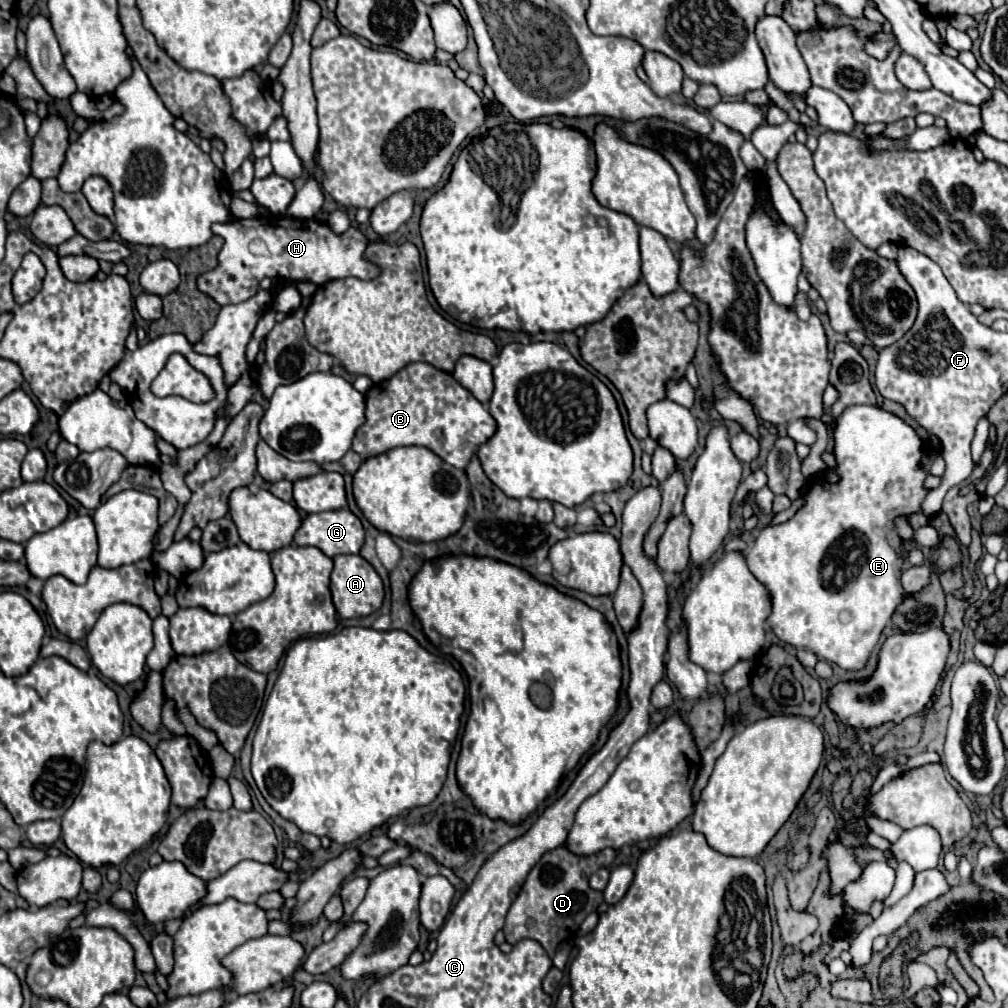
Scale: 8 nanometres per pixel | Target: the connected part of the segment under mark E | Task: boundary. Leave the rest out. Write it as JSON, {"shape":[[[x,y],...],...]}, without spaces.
{"shape":[[[878,406],[846,408],[838,418],[834,442],[840,482],[830,484],[820,478],[812,480],[812,488],[806,494],[806,506],[788,522],[766,526],[746,554],[746,564],[770,596],[772,612],[768,624],[782,642],[788,642],[794,648],[812,650],[818,658],[824,658],[842,670],[862,670],[896,606],[906,598],[900,584],[906,550],[894,528],[894,516],[920,512],[920,502],[926,496],[926,490],[922,488],[926,472],[918,468],[922,440],[906,422]]]}

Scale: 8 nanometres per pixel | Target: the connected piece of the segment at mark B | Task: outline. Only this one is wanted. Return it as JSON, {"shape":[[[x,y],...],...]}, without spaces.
{"shape":[[[414,362],[390,380],[374,384],[366,394],[366,422],[358,428],[352,450],[364,460],[398,446],[424,446],[444,462],[466,468],[476,450],[496,432],[490,412],[448,372],[430,364]]]}

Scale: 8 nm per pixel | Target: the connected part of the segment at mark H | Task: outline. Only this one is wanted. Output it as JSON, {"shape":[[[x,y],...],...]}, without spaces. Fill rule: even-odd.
{"shape":[[[250,218],[250,220],[232,220],[232,222],[224,222],[224,224],[212,224],[212,232],[224,238],[224,248],[220,250],[218,266],[212,272],[202,274],[198,278],[198,288],[202,292],[210,294],[220,306],[238,304],[238,302],[252,298],[256,294],[262,278],[284,278],[284,280],[290,278],[292,282],[312,282],[312,284],[320,286],[320,284],[326,284],[328,280],[346,278],[346,276],[356,276],[362,280],[370,280],[370,278],[378,276],[378,268],[372,262],[364,260],[364,250],[368,246],[368,240],[356,226],[350,226],[348,232],[338,236],[330,230],[328,224],[316,222],[314,218],[312,220],[288,218],[288,226],[278,226],[274,218]],[[254,240],[264,244],[262,252],[258,252],[258,254],[254,254],[254,250],[252,250]]]}

